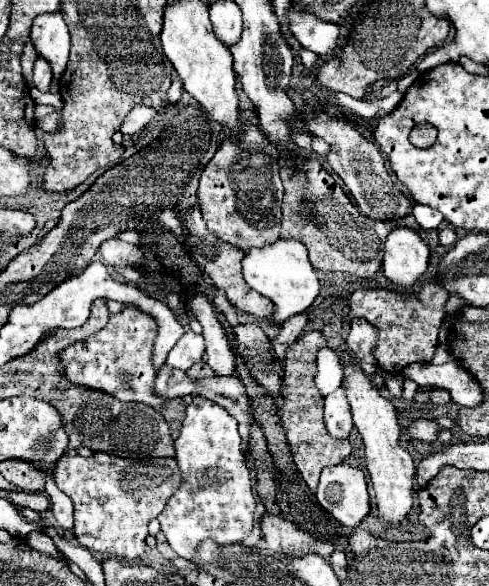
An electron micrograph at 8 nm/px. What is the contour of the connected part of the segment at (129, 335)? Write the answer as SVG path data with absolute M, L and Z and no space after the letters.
M124 304L122 312L110 314L108 324L98 334L78 344L72 344L62 352L60 358L64 362L64 374L70 382L104 390L122 402L142 402L160 410L166 400L154 394L156 368L152 364L152 350L156 332L158 324L152 316L134 306Z

